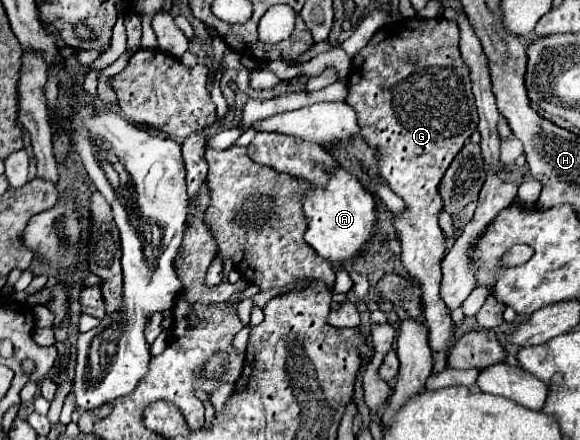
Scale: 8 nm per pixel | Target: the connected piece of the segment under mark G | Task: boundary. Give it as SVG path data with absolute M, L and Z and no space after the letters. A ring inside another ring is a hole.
M402 18L394 24L380 28L370 42L352 58L350 74L348 74L348 98L346 104L354 108L358 114L358 126L362 136L370 148L378 150L378 174L382 180L388 182L392 192L396 192L406 208L402 214L394 214L394 228L396 236L402 246L402 266L408 274L422 286L422 302L424 302L424 324L428 328L430 348L434 352L434 372L446 368L446 352L454 342L454 322L446 314L446 304L438 300L438 284L442 280L440 264L446 254L446 238L438 226L438 212L442 208L442 200L438 196L438 186L444 178L446 168L460 152L464 142L478 126L474 94L470 88L470 74L468 68L462 64L460 50L460 28L454 20L434 18L434 20L420 20L420 18ZM416 54L416 64L406 64L406 58Z

